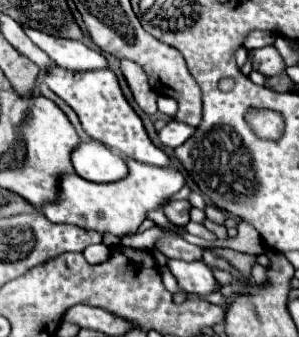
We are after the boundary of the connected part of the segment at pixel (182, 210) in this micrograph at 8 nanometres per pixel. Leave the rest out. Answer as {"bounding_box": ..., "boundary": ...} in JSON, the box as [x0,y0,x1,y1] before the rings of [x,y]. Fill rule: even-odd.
{"bounding_box":[163,200,191,226],"boundary":[[[181,200],[181,202],[169,202],[163,212],[165,216],[175,224],[175,226],[187,226],[189,222],[189,210],[191,210],[191,204],[189,200]]]}

